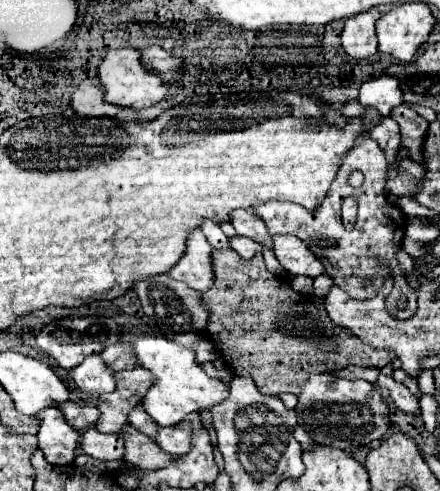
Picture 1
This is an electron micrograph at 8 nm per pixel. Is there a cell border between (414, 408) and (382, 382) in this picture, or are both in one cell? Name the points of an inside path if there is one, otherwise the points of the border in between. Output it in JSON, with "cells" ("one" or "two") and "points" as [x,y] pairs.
{"cells":"one","points":[[400,400],[396,389]]}

